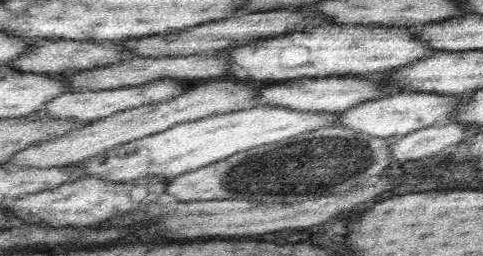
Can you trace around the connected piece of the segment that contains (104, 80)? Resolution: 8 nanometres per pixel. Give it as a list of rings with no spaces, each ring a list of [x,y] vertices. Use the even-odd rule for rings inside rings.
[[[213,54],[205,55],[179,55],[179,57],[141,57],[131,58],[102,68],[83,70],[70,75],[59,74],[67,80],[67,88],[71,92],[101,91],[108,89],[121,89],[135,87],[153,80],[169,78],[172,80],[182,79],[221,79],[231,69],[231,62],[226,57],[216,57]]]

